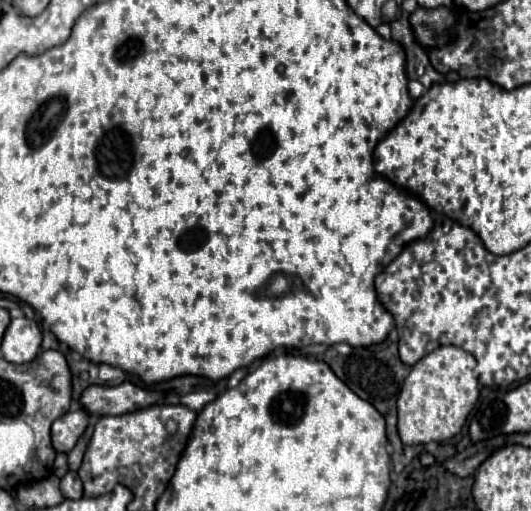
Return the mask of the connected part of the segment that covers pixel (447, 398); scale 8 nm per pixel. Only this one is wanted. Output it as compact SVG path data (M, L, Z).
M440 346L418 360L398 396L398 434L408 446L442 442L456 436L480 396L476 360L458 346Z

